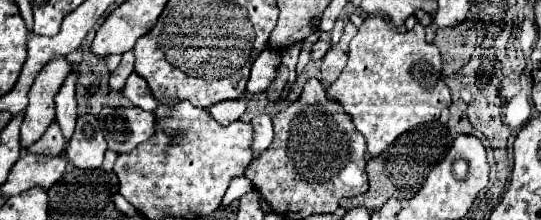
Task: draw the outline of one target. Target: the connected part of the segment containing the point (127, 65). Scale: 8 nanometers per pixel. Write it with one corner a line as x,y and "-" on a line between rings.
128,51
122,55
122,63
118,65
118,69
110,75
110,87
114,91
122,91
122,87
124,87
124,83
132,71
134,71
134,53

